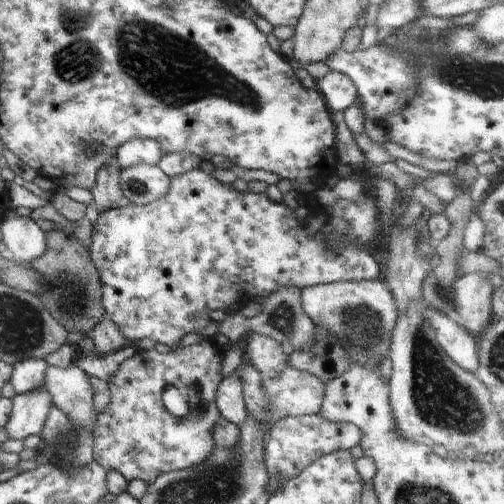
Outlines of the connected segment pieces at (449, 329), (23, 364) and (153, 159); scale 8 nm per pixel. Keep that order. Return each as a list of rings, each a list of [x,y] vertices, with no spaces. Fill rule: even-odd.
[[[434,307],[424,308],[423,315],[436,332],[439,345],[455,364],[464,370],[476,372],[479,363],[478,344],[465,328],[454,317]]]
[[[38,357],[23,358],[13,366],[9,382],[15,388],[17,394],[42,387],[45,382],[45,370],[47,363]]]
[[[138,137],[121,144],[115,155],[122,170],[136,165],[157,165],[164,154],[160,140]]]

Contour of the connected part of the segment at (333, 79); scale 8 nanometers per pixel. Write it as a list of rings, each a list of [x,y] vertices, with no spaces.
[[[329,71],[317,81],[317,86],[331,115],[344,112],[352,103],[358,102],[354,83],[341,72]]]

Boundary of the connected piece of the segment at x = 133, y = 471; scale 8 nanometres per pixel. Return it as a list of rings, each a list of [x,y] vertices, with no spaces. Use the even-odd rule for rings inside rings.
[[[213,341],[184,347],[180,345],[174,352],[166,349],[159,352],[154,350],[139,350],[131,359],[126,359],[117,368],[109,380],[111,399],[108,408],[97,416],[93,434],[93,460],[102,468],[120,472],[129,483],[131,480],[144,480],[146,484],[154,482],[162,473],[177,471],[198,464],[206,460],[215,447],[212,427],[221,418],[220,411],[215,403],[217,386],[222,380],[220,372],[221,362],[224,358]],[[175,386],[183,392],[194,388],[201,396],[201,403],[190,404],[189,413],[184,417],[175,417],[166,409],[162,401],[162,394]]]

